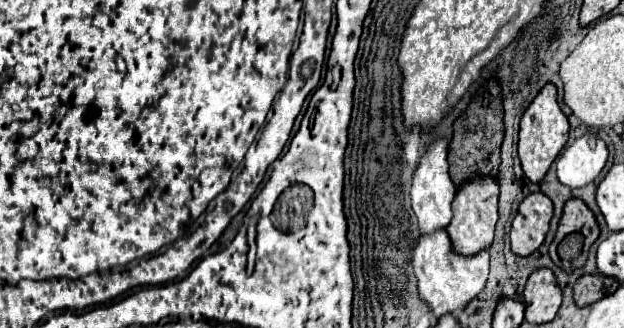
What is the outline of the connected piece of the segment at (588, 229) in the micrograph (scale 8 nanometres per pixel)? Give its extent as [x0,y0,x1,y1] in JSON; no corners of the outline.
[549,198,599,272]

